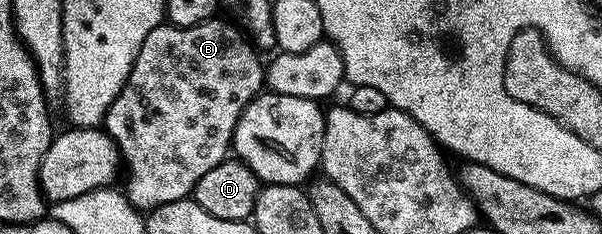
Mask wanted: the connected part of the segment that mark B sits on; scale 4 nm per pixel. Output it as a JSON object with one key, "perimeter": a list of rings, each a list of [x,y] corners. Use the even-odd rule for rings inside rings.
{"perimeter":[[[221,18],[208,19],[204,23],[197,23],[191,27],[175,27],[173,23],[166,21],[163,22],[162,26],[152,29],[152,33],[148,33],[148,37],[144,37],[144,45],[140,45],[140,53],[136,57],[134,68],[128,77],[128,81],[120,89],[116,101],[112,101],[112,105],[106,110],[104,130],[106,134],[112,137],[115,145],[118,146],[118,154],[124,164],[124,179],[126,175],[124,194],[129,199],[130,204],[133,207],[137,207],[139,212],[149,213],[160,205],[168,205],[172,201],[180,201],[187,198],[200,181],[200,177],[204,177],[204,173],[208,173],[208,169],[216,169],[216,165],[227,162],[234,142],[234,130],[240,121],[242,110],[253,99],[257,99],[263,90],[264,63],[263,60],[258,60],[260,58],[259,52],[254,44],[245,38],[233,23]]]}

